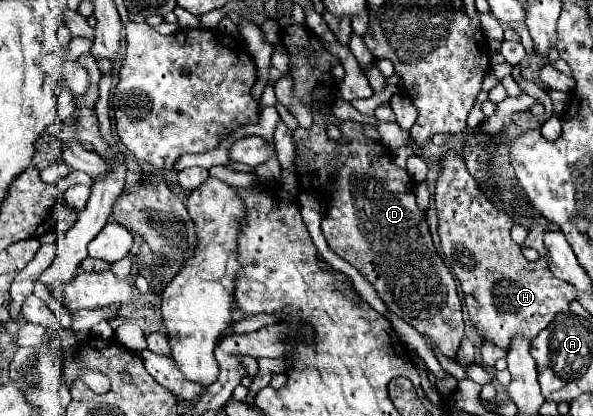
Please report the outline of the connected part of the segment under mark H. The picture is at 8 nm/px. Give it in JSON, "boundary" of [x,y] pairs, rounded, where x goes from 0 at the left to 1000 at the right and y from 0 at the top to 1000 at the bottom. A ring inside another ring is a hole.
{"boundary":[[[764,358],[744,382],[734,440],[734,493],[754,642],[777,680],[781,704],[801,719],[801,728],[784,733],[804,810],[811,810],[815,825],[831,825],[855,844],[862,815],[875,805],[892,820],[902,815],[943,748],[960,743],[960,728],[973,714],[966,685],[933,666],[922,627],[889,627],[882,618],[875,589],[862,575],[868,531],[804,454],[804,440],[784,406],[781,377]]]}

